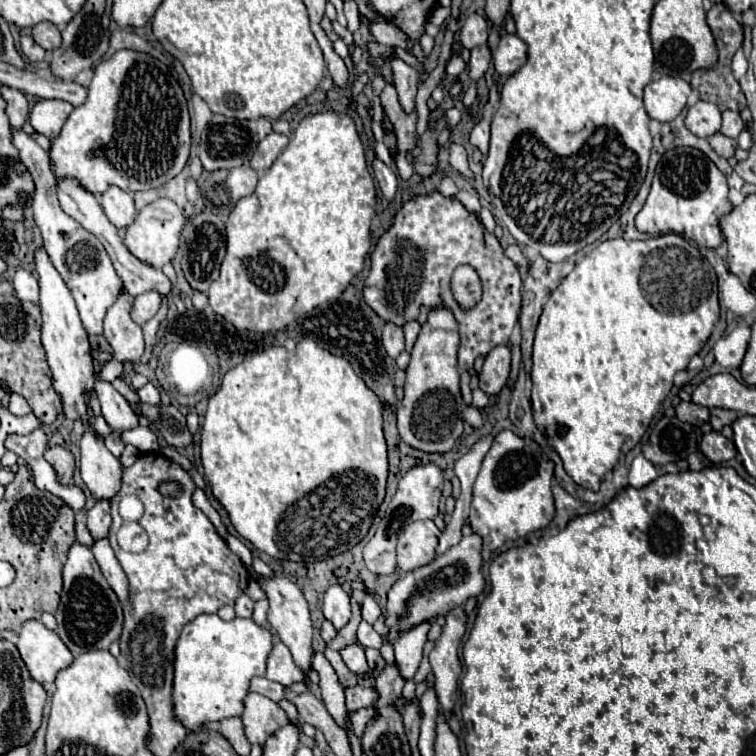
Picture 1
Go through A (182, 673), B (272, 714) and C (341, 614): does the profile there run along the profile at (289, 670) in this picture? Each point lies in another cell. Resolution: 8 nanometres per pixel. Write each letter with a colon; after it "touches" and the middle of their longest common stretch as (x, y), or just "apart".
A: touches (268, 655)
B: apart
C: apart

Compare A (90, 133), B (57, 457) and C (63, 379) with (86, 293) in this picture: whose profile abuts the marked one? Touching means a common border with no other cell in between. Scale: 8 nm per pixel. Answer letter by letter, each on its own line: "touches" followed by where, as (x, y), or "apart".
A: touches (51, 166)
B: apart
C: touches (68, 288)

